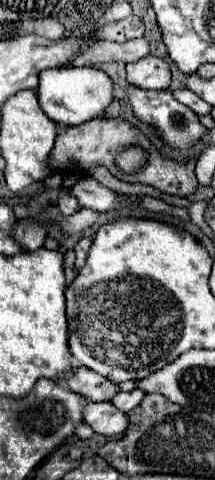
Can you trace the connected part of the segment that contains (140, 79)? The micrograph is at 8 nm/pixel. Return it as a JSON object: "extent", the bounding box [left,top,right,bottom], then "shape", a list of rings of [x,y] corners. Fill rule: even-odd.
{"extent":[127,55,171,89],"shape":[[[149,55],[127,65],[127,81],[141,89],[169,89],[171,69],[165,59]]]}

